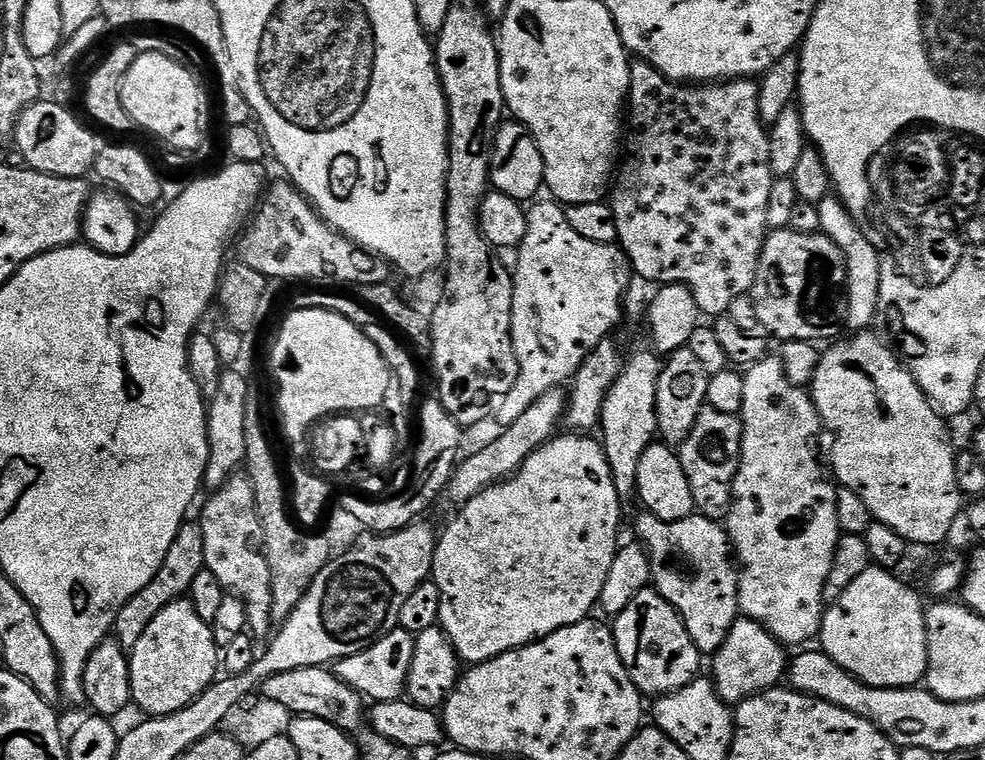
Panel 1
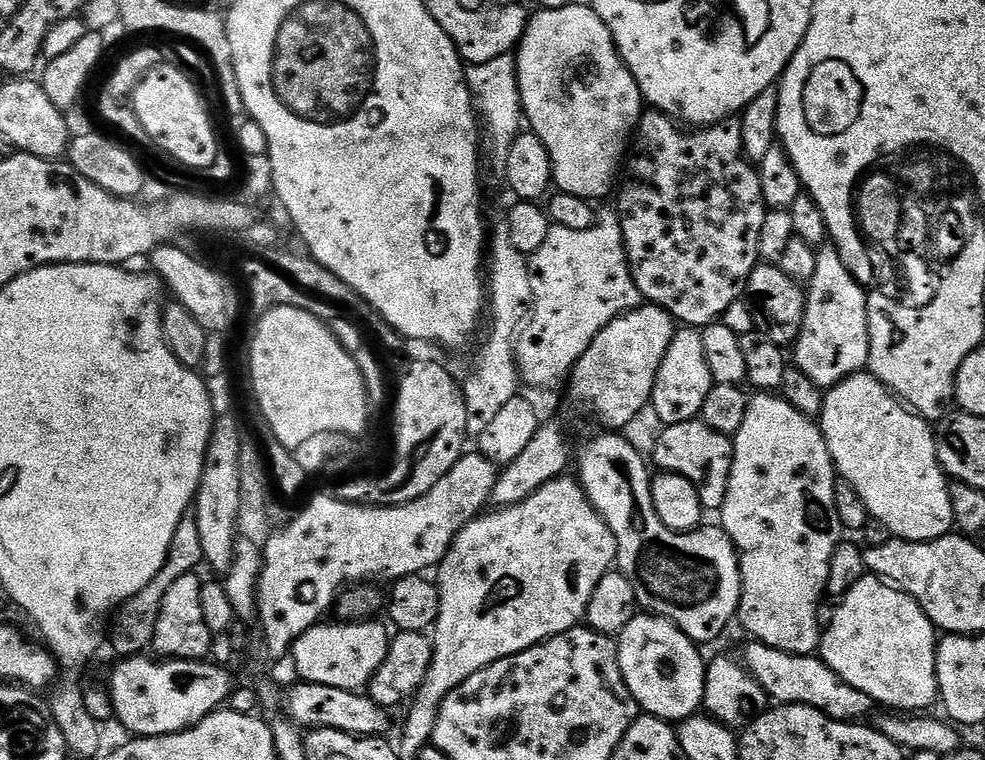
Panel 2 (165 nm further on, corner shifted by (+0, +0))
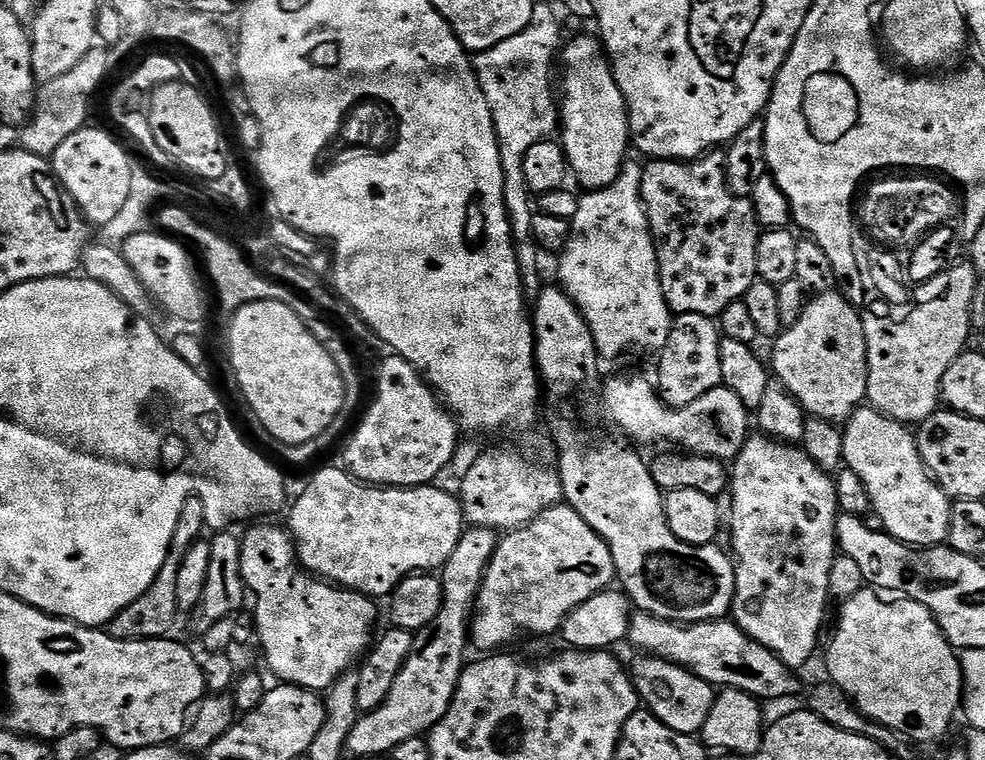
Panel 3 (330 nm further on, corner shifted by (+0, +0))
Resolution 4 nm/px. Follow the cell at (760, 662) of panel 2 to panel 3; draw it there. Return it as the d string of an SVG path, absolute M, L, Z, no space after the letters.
M637 611L628 627L627 643L640 648L636 650L641 653L660 656L664 660L672 661L673 664L681 664L708 684L720 688L737 688L756 697L761 702L784 700L796 692L797 673L793 669L787 668L769 648L751 640L736 623L728 618L707 620L701 624L672 624L668 620L658 619L657 616L649 616L647 612Z

